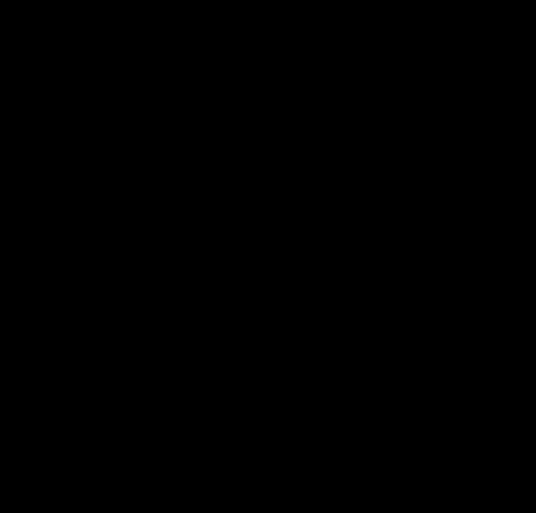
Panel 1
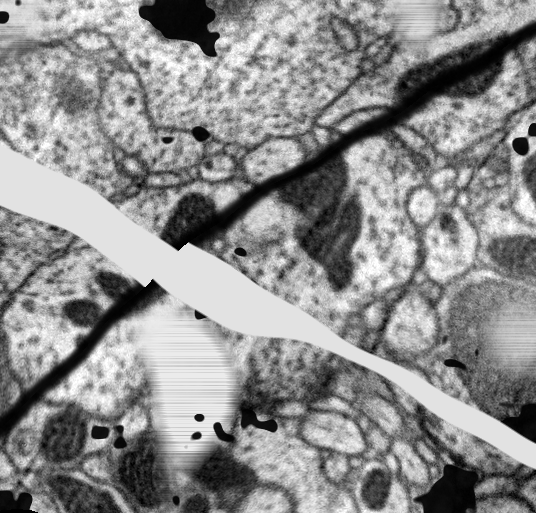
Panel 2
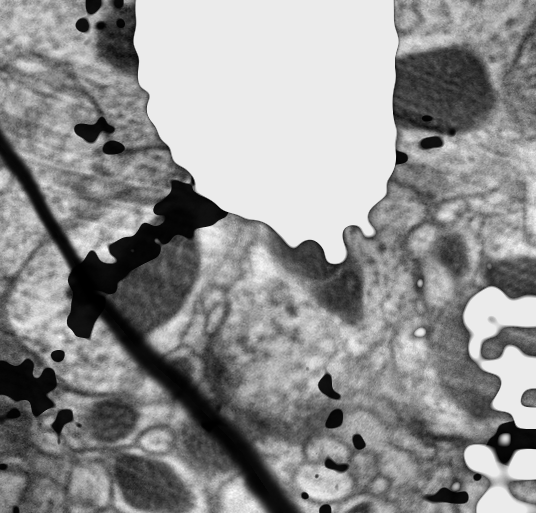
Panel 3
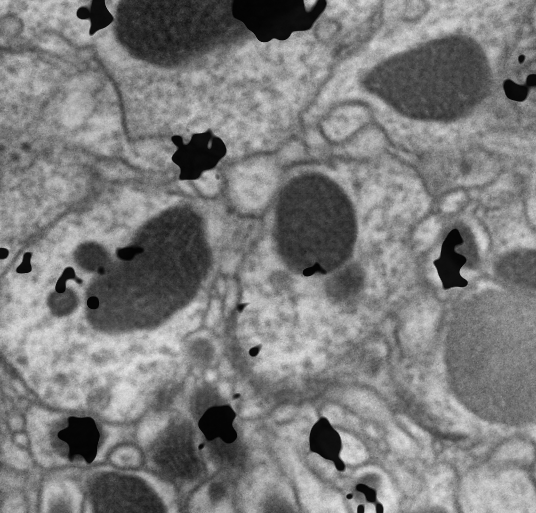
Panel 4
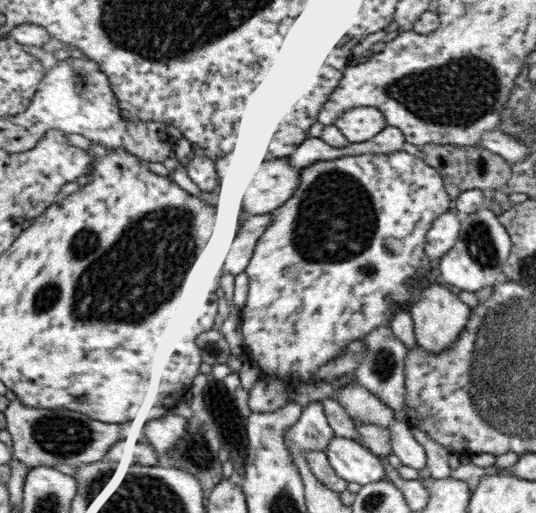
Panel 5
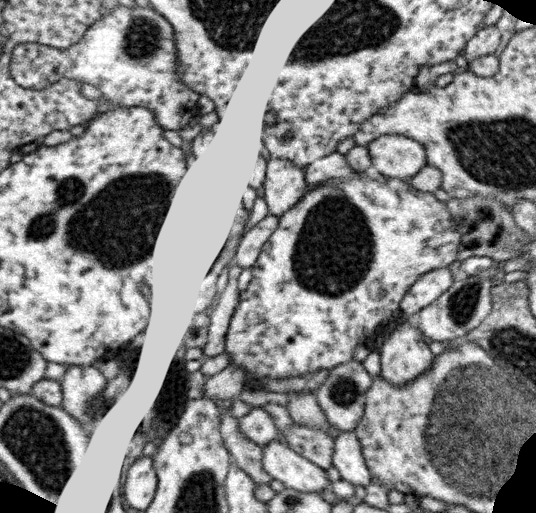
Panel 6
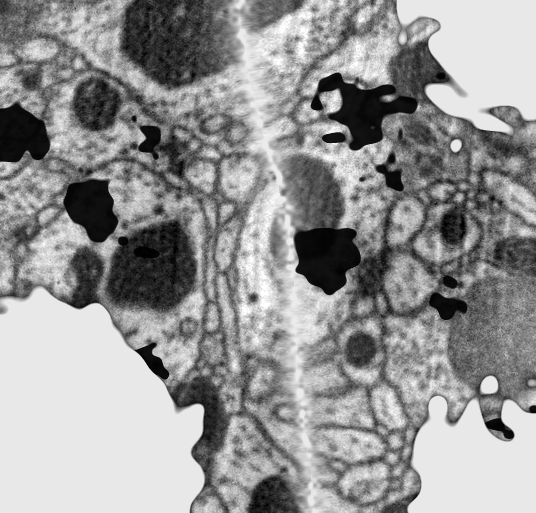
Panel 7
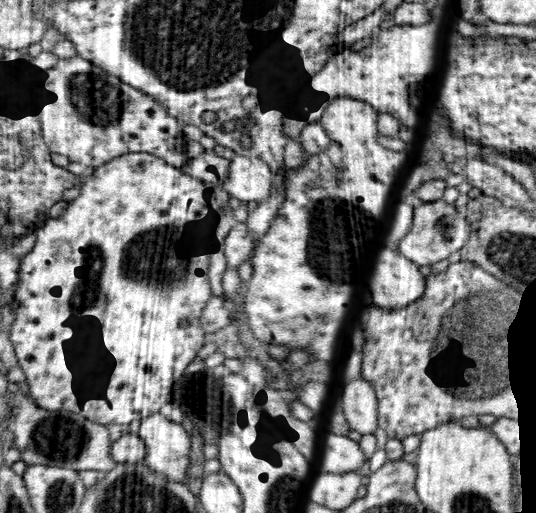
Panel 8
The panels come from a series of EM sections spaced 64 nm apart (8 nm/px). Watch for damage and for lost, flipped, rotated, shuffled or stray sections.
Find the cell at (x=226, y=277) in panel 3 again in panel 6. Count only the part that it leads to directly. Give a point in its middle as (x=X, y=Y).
(x=247, y=251)

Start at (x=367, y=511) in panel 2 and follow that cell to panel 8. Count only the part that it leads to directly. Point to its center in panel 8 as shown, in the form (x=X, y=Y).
(x=334, y=492)

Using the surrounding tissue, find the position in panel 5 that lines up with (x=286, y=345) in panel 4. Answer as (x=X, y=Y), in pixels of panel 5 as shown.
(x=292, y=339)

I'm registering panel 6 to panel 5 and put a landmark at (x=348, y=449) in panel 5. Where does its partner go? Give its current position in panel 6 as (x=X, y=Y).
(x=288, y=452)

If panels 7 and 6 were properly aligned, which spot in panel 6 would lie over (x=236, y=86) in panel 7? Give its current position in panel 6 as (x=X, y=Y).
(x=296, y=89)

